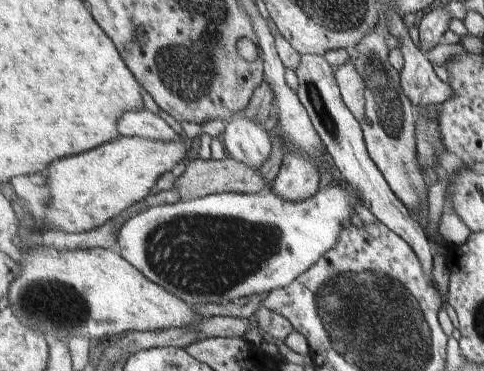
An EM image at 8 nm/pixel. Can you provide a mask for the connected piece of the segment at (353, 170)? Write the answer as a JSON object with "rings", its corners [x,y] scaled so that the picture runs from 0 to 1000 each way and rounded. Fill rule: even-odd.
{"rings":[[[624,148],[622,178],[614,183],[614,199],[620,216],[616,253],[634,291],[655,356],[671,383],[694,464],[742,512],[742,523],[754,544],[754,561],[779,588],[781,598],[795,604],[800,615],[841,650],[849,668],[855,668],[866,701],[872,701],[874,733],[882,744],[895,744],[897,677],[888,647],[882,642],[874,609],[853,585],[837,550],[812,523],[812,512],[804,507],[791,469],[764,426],[750,372],[750,334],[713,278],[700,213],[684,167],[676,162],[676,151]]]}

